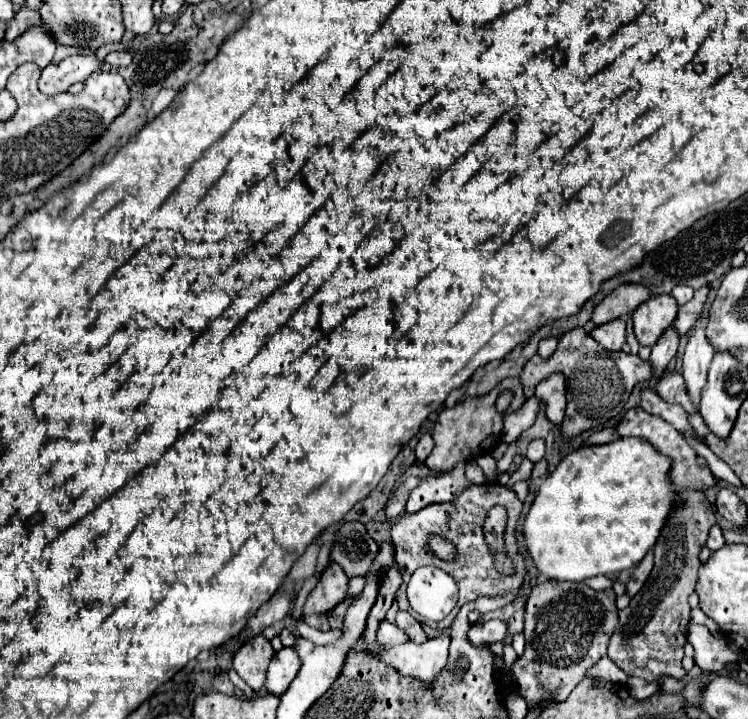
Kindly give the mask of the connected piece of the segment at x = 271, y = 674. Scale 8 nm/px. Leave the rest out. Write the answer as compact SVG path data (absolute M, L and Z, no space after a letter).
M293 648L279 650L269 664L265 690L275 694L275 696L281 696L289 688L293 678L297 676L299 668L301 668L301 660L299 660L299 654Z

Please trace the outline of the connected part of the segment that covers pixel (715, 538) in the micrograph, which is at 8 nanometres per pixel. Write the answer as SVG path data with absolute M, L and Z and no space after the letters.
M713 526L711 532L709 532L709 540L707 540L707 548L709 548L709 552L717 552L723 544L725 544L725 542L723 542L721 528L719 528L719 526Z

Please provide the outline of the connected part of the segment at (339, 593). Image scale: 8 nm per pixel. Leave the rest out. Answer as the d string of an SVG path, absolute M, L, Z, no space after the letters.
M339 564L329 566L323 572L319 584L309 592L307 602L305 602L305 614L331 612L345 598L347 582L349 582L349 578L345 576L345 572Z

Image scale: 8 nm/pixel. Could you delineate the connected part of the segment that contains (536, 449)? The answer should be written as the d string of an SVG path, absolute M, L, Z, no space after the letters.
M533 440L527 446L527 454L525 454L531 462L539 462L545 456L545 442L543 440Z

